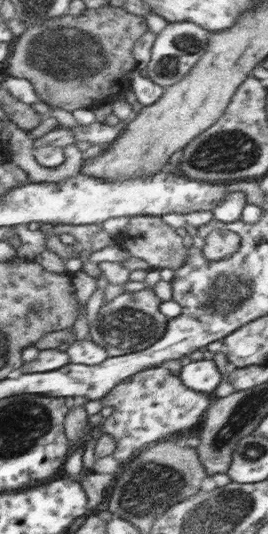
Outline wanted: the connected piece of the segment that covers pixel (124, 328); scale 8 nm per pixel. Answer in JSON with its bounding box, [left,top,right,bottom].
[90,289,169,357]

